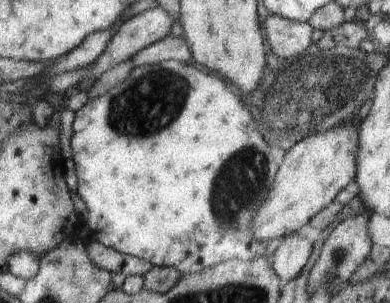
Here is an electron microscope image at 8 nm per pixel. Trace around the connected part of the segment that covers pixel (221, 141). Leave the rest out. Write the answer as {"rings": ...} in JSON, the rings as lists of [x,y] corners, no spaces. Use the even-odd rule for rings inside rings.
{"rings":[[[165,60],[156,64],[133,68],[127,79],[107,91],[102,97],[88,99],[81,109],[75,112],[73,121],[73,136],[70,145],[78,179],[77,193],[85,202],[87,219],[82,218],[83,224],[93,233],[94,241],[106,245],[123,255],[145,259],[154,266],[167,266],[182,274],[198,272],[229,260],[249,261],[261,257],[267,249],[268,241],[254,238],[252,222],[256,213],[263,205],[272,188],[279,165],[273,163],[269,145],[257,131],[257,123],[251,117],[251,111],[241,103],[241,99],[227,87],[225,79],[207,71],[201,71],[193,65],[185,65],[175,60]]]}

